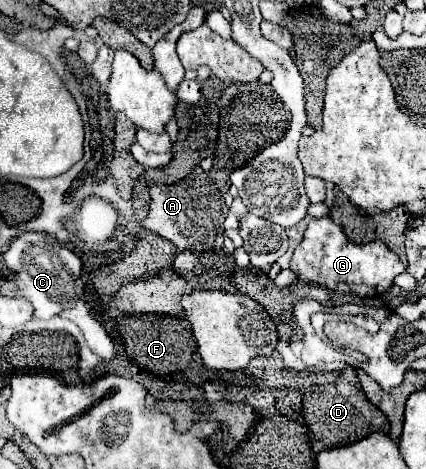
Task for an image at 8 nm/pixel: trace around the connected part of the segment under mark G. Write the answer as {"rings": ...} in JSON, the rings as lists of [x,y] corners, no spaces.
{"rings":[[[318,218],[308,224],[304,240],[294,250],[290,268],[298,272],[300,280],[304,282],[318,282],[330,290],[348,286],[348,290],[358,296],[376,296],[388,290],[392,286],[394,276],[406,272],[408,264],[402,262],[398,254],[392,254],[392,250],[382,240],[354,244],[346,240],[344,230],[330,218]]]}

